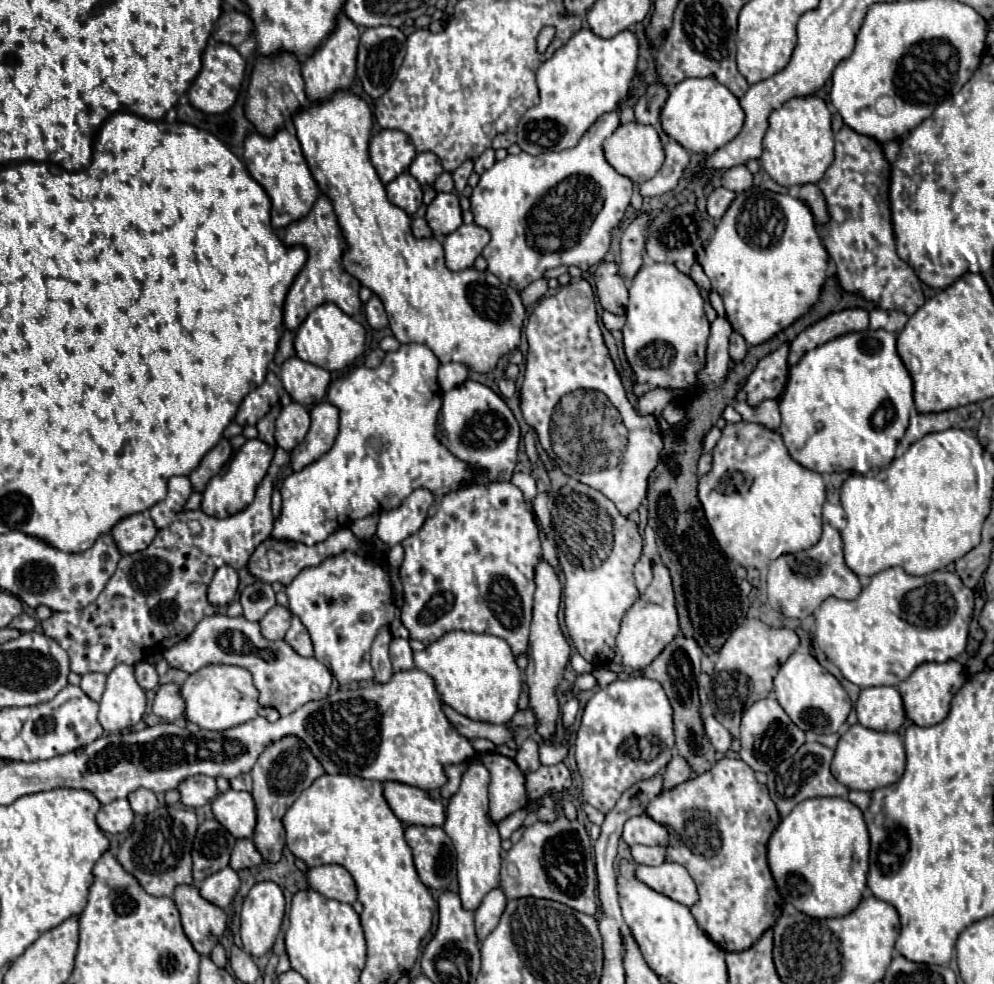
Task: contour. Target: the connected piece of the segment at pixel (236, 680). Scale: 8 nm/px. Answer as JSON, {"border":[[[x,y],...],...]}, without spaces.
{"border":[[[224,664],[206,666],[206,668],[190,674],[182,684],[182,696],[186,700],[186,718],[204,730],[228,730],[228,728],[244,724],[248,720],[254,720],[258,716],[258,690],[252,684],[250,672],[240,666],[224,666]]]}

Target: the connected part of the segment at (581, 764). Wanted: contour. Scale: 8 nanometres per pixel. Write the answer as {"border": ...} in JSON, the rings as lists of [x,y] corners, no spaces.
{"border":[[[636,676],[600,688],[584,708],[574,742],[584,802],[610,812],[630,786],[656,776],[670,762],[672,750],[672,706],[658,682]]]}

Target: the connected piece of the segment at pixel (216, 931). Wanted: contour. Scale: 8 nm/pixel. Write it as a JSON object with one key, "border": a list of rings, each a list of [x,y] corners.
{"border":[[[182,884],[174,890],[174,902],[182,918],[184,934],[198,954],[210,954],[226,930],[226,914],[200,896],[198,886]]]}

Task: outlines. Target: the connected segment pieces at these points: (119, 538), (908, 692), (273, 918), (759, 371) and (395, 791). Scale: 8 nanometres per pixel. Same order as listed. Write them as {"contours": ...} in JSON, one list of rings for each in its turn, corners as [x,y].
{"contours":[[[[140,512],[140,514],[122,518],[112,528],[112,538],[122,554],[134,554],[134,552],[146,550],[152,544],[156,532],[158,530],[156,530],[150,514]]],[[[956,660],[942,662],[942,664],[928,662],[918,666],[914,674],[898,686],[898,692],[904,700],[906,718],[910,718],[918,726],[934,726],[942,722],[942,718],[946,718],[950,710],[950,698],[958,692],[958,686],[962,686],[964,680],[966,680],[966,668]]],[[[256,884],[242,904],[240,936],[244,950],[252,956],[264,956],[272,950],[284,918],[284,896],[278,884]]],[[[788,344],[764,356],[746,382],[748,404],[756,406],[766,398],[780,398],[788,376]]],[[[384,782],[384,796],[392,812],[404,824],[442,826],[446,820],[444,804],[440,800],[430,798],[430,794],[420,788],[406,786],[400,782]]]]}

